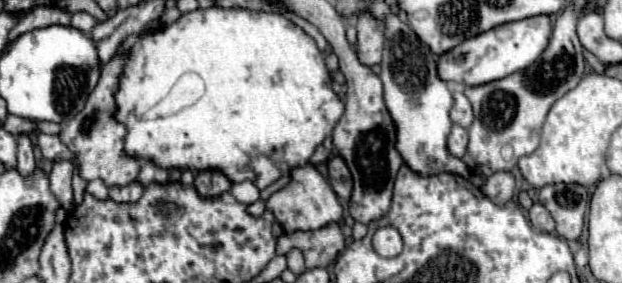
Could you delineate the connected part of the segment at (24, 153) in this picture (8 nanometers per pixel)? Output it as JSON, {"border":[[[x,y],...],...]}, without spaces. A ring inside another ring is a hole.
{"border":[[[28,134],[18,136],[18,166],[16,170],[22,176],[28,176],[36,170],[36,162],[34,162],[34,154],[32,154],[32,142]]]}

